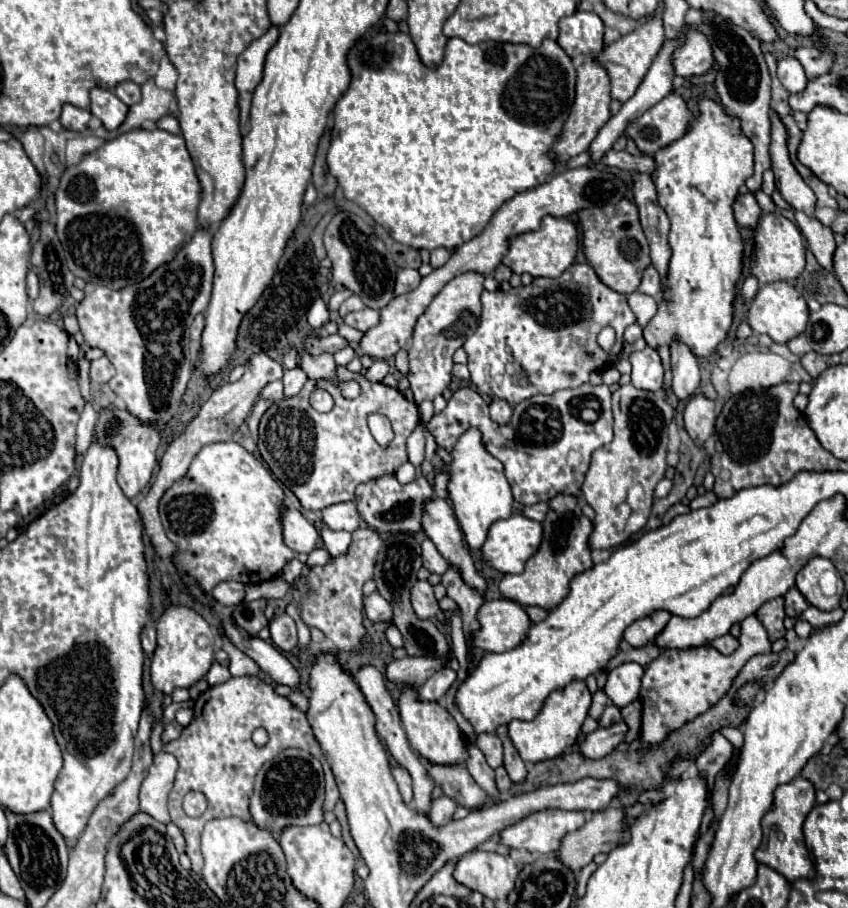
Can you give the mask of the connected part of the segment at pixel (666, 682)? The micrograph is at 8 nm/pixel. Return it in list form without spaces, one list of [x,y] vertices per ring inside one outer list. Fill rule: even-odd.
[[[748,615],[746,619],[752,621],[744,621],[742,627],[746,627],[746,631],[742,631],[740,635],[740,647],[732,653],[732,655],[722,655],[718,653],[714,647],[694,647],[694,649],[666,649],[658,659],[654,659],[648,665],[648,671],[642,677],[642,691],[640,691],[640,701],[644,705],[642,709],[642,747],[652,747],[658,745],[660,741],[666,739],[666,735],[678,727],[682,727],[686,721],[692,721],[694,717],[702,715],[704,711],[708,711],[732,685],[734,677],[738,675],[738,671],[744,667],[744,663],[760,653],[770,653],[770,641],[768,641],[768,633],[764,629],[764,625],[758,621],[756,615]]]

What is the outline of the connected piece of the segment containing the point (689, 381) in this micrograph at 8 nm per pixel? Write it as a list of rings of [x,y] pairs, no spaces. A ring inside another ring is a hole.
[[[672,343],[672,391],[680,401],[688,401],[700,389],[700,369],[692,351],[682,343]]]

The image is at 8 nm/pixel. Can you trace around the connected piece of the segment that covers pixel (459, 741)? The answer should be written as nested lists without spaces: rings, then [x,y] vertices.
[[[402,689],[398,707],[400,707],[400,717],[402,717],[404,731],[408,735],[408,741],[420,757],[424,757],[426,761],[432,761],[434,765],[460,765],[468,761],[466,741],[460,733],[460,727],[444,707],[440,707],[438,703],[420,703],[416,699],[414,689]]]

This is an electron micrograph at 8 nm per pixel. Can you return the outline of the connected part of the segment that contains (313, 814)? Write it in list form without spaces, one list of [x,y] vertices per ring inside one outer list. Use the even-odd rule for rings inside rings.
[[[286,749],[272,761],[264,763],[256,775],[250,813],[260,829],[280,833],[290,825],[318,825],[324,821],[324,775],[322,765],[304,749]]]

